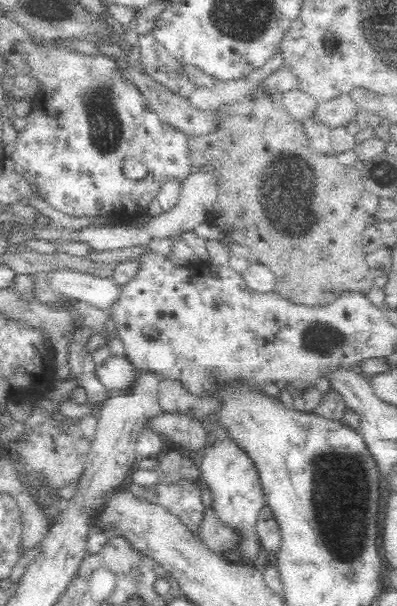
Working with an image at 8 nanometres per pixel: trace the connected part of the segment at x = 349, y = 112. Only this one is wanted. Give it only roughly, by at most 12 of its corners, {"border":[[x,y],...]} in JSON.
{"border":[[350,94],[317,105],[314,116],[330,127],[356,120],[358,104]]}

